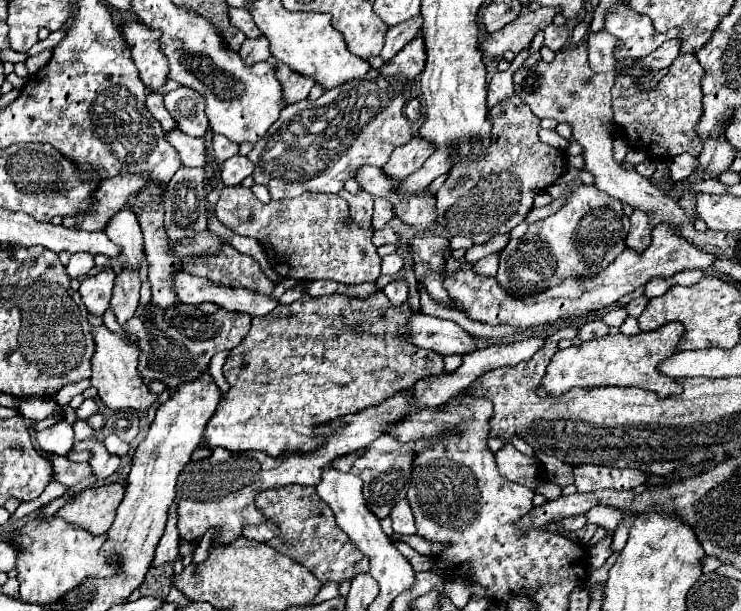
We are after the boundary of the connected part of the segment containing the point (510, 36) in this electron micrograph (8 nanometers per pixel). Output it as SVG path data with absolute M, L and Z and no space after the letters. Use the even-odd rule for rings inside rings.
M538 8L536 12L520 14L514 22L510 22L496 34L488 34L486 40L480 44L480 48L484 54L492 58L498 58L508 50L518 54L532 42L536 30L546 28L554 16L558 16L558 10L552 8Z

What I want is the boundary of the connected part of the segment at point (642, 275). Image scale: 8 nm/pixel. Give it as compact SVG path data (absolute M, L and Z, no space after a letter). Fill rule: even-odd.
M658 224L652 230L652 242L642 254L636 250L626 248L606 270L602 270L594 278L570 278L562 282L562 286L554 286L542 294L518 300L506 294L496 278L486 278L478 276L472 272L470 264L464 264L462 270L462 260L446 256L446 266L448 266L448 278L444 280L444 288L450 292L452 300L458 302L460 310L464 310L472 320L476 322L486 322L486 324L514 324L514 326L534 326L534 324L546 324L546 322L556 322L560 318L568 318L572 314L588 312L588 310L600 310L606 308L614 302L618 302L624 294L634 292L636 288L644 286L652 278L672 278L678 272L684 270L708 270L714 264L714 254L706 254L698 250L694 244L690 244L686 238L678 234L678 228L674 224Z

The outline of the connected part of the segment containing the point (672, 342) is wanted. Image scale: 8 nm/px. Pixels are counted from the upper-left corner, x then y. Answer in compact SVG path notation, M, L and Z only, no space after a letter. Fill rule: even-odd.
M670 322L662 326L660 330L652 332L640 332L636 336L602 336L588 342L582 342L580 346L570 346L566 350L560 350L552 356L546 376L540 384L540 394L562 394L570 388L598 388L598 386L638 386L656 392L660 398L676 396L680 394L678 380L670 376L662 376L658 366L678 352L684 326L680 322Z

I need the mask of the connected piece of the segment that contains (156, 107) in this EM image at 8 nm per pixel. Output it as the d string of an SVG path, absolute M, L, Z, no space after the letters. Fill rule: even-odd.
M148 90L148 94L146 94L146 106L148 106L148 110L150 110L150 114L162 124L162 128L164 128L164 132L168 132L168 130L172 130L174 126L176 126L176 122L174 122L174 118L168 114L168 110L164 108L164 100L162 100L162 94L158 94L158 92L152 92L152 90Z

